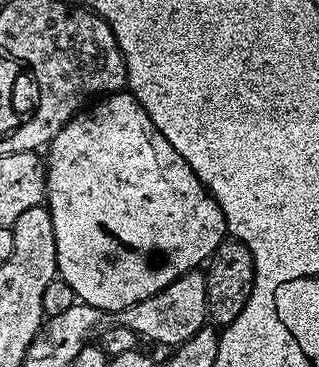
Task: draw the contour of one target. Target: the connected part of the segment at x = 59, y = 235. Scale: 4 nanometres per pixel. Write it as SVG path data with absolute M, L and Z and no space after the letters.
M130 91L112 92L76 112L75 117L51 139L45 152L45 167L47 170L45 206L51 211L53 238L57 238L58 275L69 286L73 286L76 297L82 303L99 308L102 312L110 314L125 310L133 306L136 300L144 300L165 290L165 286L169 286L169 282L173 282L181 274L194 272L200 266L206 265L211 259L213 250L217 250L219 243L228 235L225 214L221 214L221 206L217 206L217 202L211 197L207 187L199 181L189 162L185 162L185 158L181 158L181 154L177 154L173 146L169 146L169 138L165 138L165 134L161 134L161 130L153 126L153 118L145 114L145 110Z

